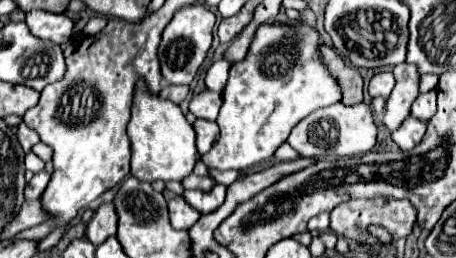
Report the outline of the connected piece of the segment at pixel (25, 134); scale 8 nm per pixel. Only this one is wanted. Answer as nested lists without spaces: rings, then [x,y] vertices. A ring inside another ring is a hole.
[[[20,123],[20,125],[18,125],[18,141],[20,141],[22,149],[28,153],[28,151],[40,141],[40,137],[38,137],[38,133],[32,131],[26,123]]]

